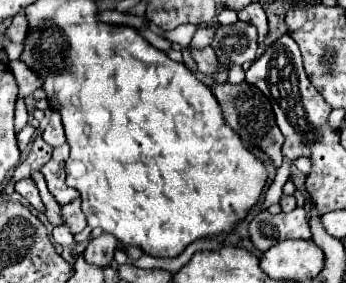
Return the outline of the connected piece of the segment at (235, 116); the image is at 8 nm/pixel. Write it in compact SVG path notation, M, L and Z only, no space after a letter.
M231 83L215 85L211 91L213 91L213 95L217 97L217 101L221 105L225 123L231 129L235 129L243 141L259 145L259 149L269 155L273 165L281 167L281 159L283 159L281 145L283 145L285 137L281 135L281 129L275 123L275 115L273 115L273 109L269 105L269 99L257 87L253 87L249 83L241 83L241 85L231 85Z

